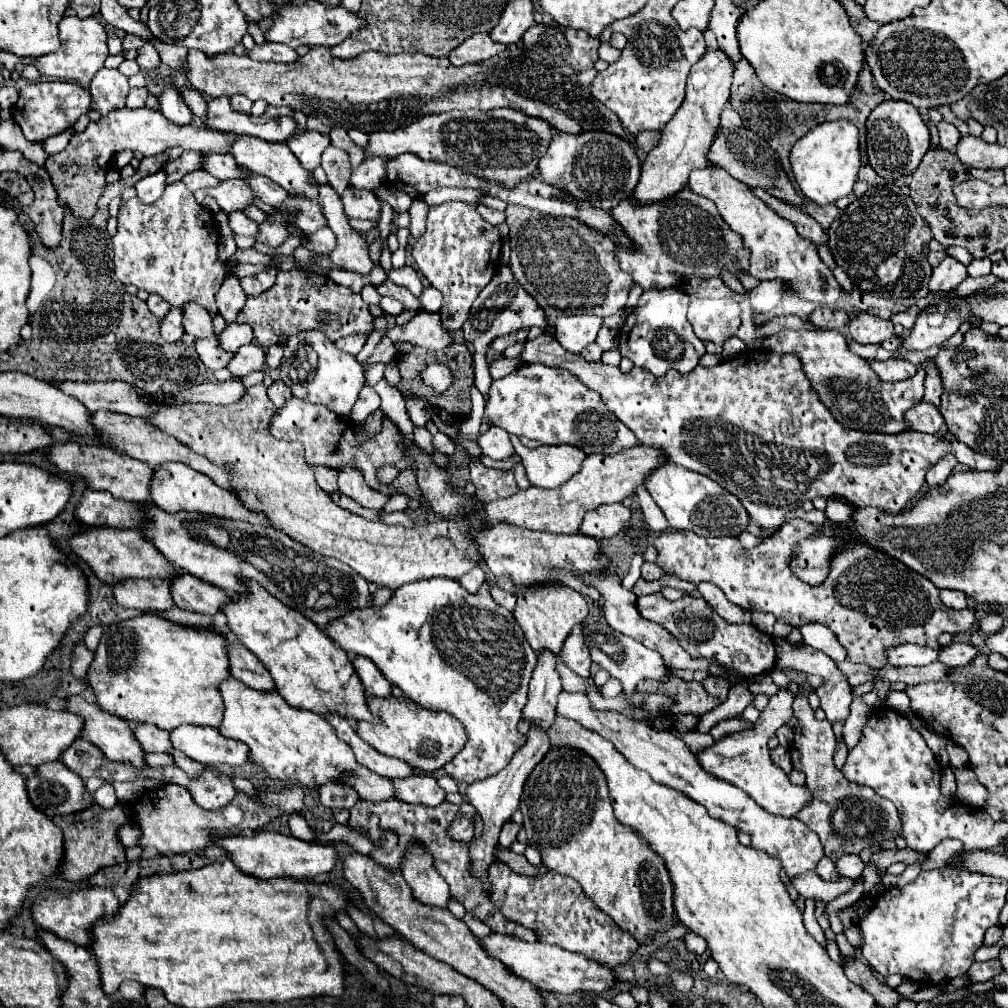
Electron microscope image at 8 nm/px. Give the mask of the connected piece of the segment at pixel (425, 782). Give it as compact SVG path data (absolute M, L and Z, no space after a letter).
M414 774L404 780L394 778L396 798L410 804L422 804L434 808L446 800L446 792L438 786L434 776L428 774Z

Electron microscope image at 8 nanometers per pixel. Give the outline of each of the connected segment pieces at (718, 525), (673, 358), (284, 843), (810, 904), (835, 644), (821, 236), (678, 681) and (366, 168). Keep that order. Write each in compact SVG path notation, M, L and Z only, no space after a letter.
M672 462L652 472L652 476L648 478L648 492L662 508L672 530L690 530L698 536L724 538L740 536L750 522L748 512L744 512L744 506L736 496L720 488L720 484L716 484L712 478Z
M676 288L644 292L638 300L638 306L632 310L624 326L620 328L620 354L630 358L636 366L642 366L644 370L652 372L654 376L662 376L670 368L682 374L694 370L706 348L704 342L694 334L690 322L686 320L688 304L690 298Z
M256 832L252 836L230 836L230 838L218 838L218 846L222 846L232 862L246 874L252 874L262 880L272 878L314 878L320 874L328 874L334 870L338 862L338 854L332 846L322 844L310 844L304 840L298 840L294 836L284 836L278 832Z
M805 900L805 909L803 911L804 924L807 931L816 938L822 946L826 946L826 936L815 918L815 909L815 902L813 900Z
M812 622L812 624L802 626L800 632L802 632L804 642L808 646L814 646L814 648L830 654L830 658L836 660L836 662L846 662L848 660L846 648L838 642L838 638L834 636L834 632L828 626L818 624L818 622Z
M752 188L752 194L756 194L760 200L764 200L764 202L766 202L770 208L774 208L780 216L788 218L788 220L796 226L796 230L798 230L800 236L808 238L808 240L814 242L816 246L828 244L828 234L826 234L826 230L824 230L812 216L804 214L800 208L794 208L794 206L790 206L790 204L778 200L778 198L772 198L772 196L770 196L768 192L764 192L762 188Z
M670 670L668 684L652 684L652 680L646 680L644 684L640 684L640 692L664 692L664 696L676 696L676 708L672 708L672 716L698 716L710 712L716 704L720 704L720 700L710 696L700 682L686 682L682 678L676 678Z
M372 156L372 160L364 160L354 172L352 172L352 186L354 188L366 188L366 190L374 190L384 184L384 164L388 164L390 158L384 156Z

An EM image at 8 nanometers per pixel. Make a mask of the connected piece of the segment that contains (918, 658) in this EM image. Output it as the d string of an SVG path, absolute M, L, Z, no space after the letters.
M902 644L888 650L888 662L894 666L926 666L938 660L938 650L920 648L918 644Z

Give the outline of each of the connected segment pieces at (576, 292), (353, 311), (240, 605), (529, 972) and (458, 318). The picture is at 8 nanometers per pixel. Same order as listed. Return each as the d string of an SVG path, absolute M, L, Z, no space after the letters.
M508 206L506 208L506 224L510 226L510 240L530 240L532 242L510 242L512 254L510 254L510 268L516 276L516 280L524 286L524 290L536 298L536 302L546 310L548 318L562 314L578 314L588 312L596 316L610 316L618 310L622 310L628 302L628 292L636 284L626 272L622 272L620 264L616 264L614 244L598 234L596 230L588 228L584 222L576 218L560 218L550 214L540 214L536 210L524 208L524 206Z
M280 270L276 284L260 296L248 296L246 308L240 312L240 316L236 316L236 322L246 322L252 326L256 344L260 348L282 344L288 340L288 336L306 332L310 328L322 328L332 342L352 334L370 336L374 330L372 320L374 316L358 292L332 282L328 276L308 270Z
M250 582L246 586L248 594L242 594L238 600L226 604L222 612L228 616L228 628L236 634L236 638L268 668L280 696L290 706L306 708L322 716L338 714L356 722L372 722L374 716L368 710L364 688L346 652L336 648L332 640L316 628L316 624L300 612L284 606L260 584Z
M492 934L484 940L480 940L484 944L484 950L502 960L508 968L512 968L514 974L530 980L536 988L546 990L546 992L554 992L554 994L604 994L608 990L612 990L618 982L618 978L614 976L612 968L608 968L606 964L596 964L596 960L588 960L586 956L580 956L578 952L564 952L562 948L556 948L552 944L542 944L542 942L524 942L512 936L500 936L500 934Z
M444 202L428 210L426 232L414 242L412 256L418 270L444 296L440 322L448 332L456 332L462 328L476 296L482 292L488 280L492 280L498 266L500 248L502 240L496 226L480 218L480 214L476 212L476 204Z

